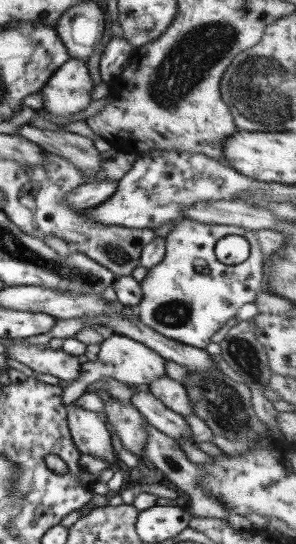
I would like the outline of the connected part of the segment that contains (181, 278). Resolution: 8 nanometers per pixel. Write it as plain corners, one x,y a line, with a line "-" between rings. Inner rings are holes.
184,216
167,235
165,256
162,261
148,269
147,275
140,282
143,296
135,308
135,313
146,326
158,334
197,349
205,349
212,342
213,334
223,328
229,318
236,316
244,304
254,302
258,293
265,289
264,267
263,252
259,247
256,231
225,223
202,223
-
231,235
246,238
250,244
250,253
243,262
226,265
217,260
214,248
218,240

